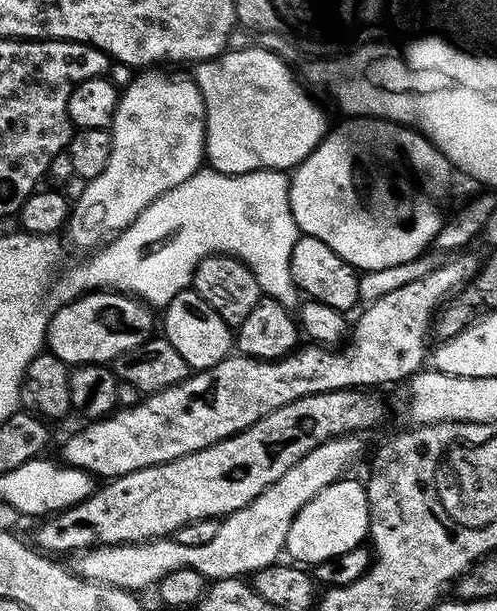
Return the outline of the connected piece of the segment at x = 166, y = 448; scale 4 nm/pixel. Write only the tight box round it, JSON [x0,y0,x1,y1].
[60,253,479,477]

